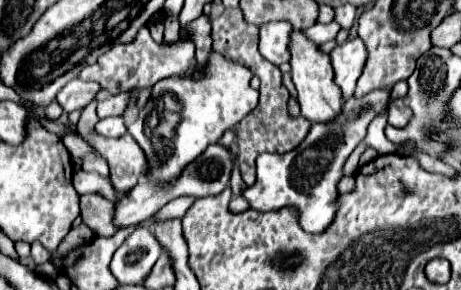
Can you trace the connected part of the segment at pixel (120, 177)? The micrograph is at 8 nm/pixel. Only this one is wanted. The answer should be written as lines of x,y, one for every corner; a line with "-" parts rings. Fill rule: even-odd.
93,100
90,104
88,104
88,108
82,108
80,110
80,120
78,120
78,124
76,124
76,130
78,130
78,134
94,148
94,154
98,154
100,158
104,158
106,162
108,162
108,166
110,166
110,182
112,182
112,186
114,186
114,190
118,192
118,194
126,194
132,186
136,186
138,184
138,180
144,176
144,172
148,170
148,162
146,162
146,158
144,158
144,152
142,152
142,148
136,144
136,140
130,136
130,134
124,134
124,138
104,138
102,134
98,134
96,132
95,125
99,121
99,118
96,114
98,100

